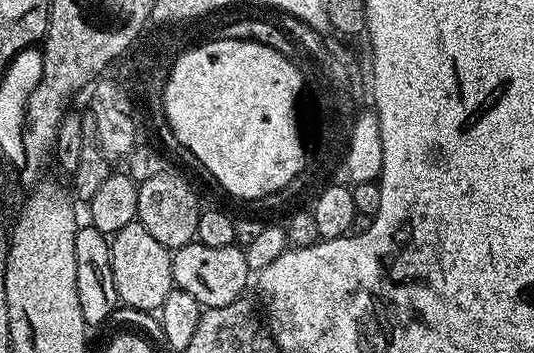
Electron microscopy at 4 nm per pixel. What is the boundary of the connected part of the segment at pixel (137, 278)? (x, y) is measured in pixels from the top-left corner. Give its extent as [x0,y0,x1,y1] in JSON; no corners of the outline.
[110,219,175,311]

